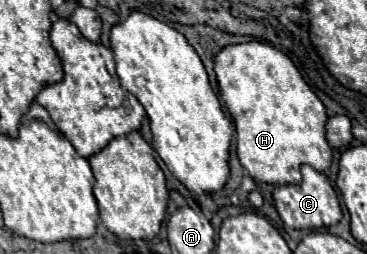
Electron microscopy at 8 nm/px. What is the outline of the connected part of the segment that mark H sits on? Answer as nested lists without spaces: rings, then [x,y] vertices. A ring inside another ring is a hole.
[[[258,40],[228,44],[216,54],[214,72],[236,126],[238,160],[256,182],[298,184],[302,164],[318,172],[332,164],[332,148],[324,136],[326,108],[284,52]]]

